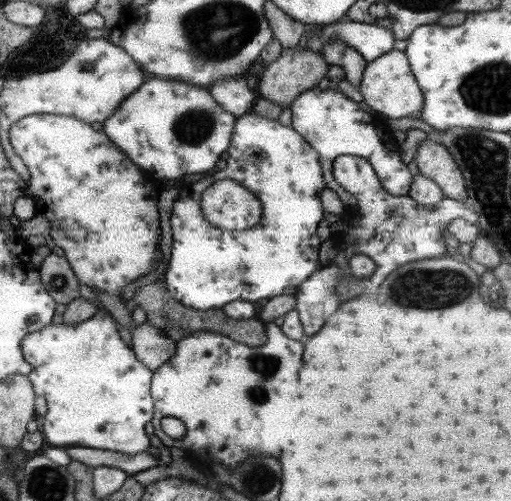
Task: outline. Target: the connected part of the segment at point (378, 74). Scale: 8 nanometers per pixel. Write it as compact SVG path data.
M390 50L380 58L369 62L364 69L362 81L356 91L364 97L366 105L375 111L382 119L400 119L420 114L425 107L425 96L417 83L416 75L412 71L409 57L405 51Z

